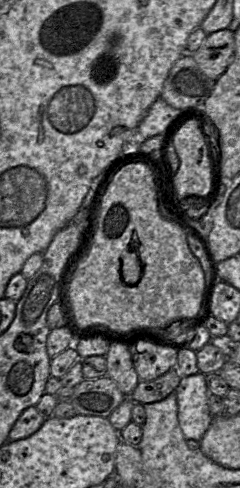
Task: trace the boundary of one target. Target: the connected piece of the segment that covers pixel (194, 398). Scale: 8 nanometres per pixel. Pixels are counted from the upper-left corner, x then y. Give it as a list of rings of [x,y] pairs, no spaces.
[[[198,372],[195,375],[182,377],[176,393],[178,421],[184,437],[186,440],[192,439],[200,442],[213,420],[208,404],[209,392],[206,386],[206,375]]]

